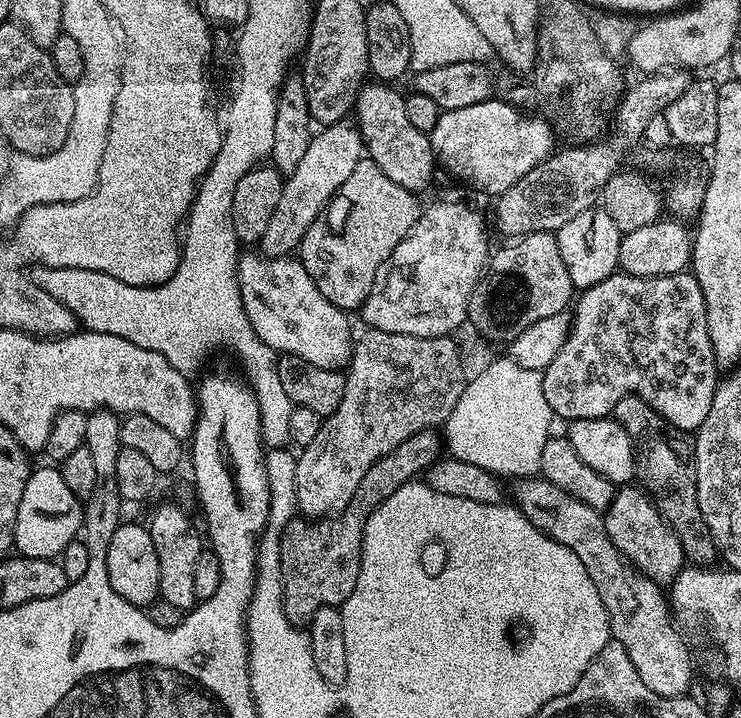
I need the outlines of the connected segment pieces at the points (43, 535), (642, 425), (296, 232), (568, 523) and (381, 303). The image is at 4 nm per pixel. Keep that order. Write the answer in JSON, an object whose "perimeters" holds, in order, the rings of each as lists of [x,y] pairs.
{"perimeters":[[[[37,467],[26,482],[26,490],[22,490],[22,502],[18,510],[18,526],[16,527],[15,551],[26,558],[46,558],[55,560],[70,541],[81,535],[84,523],[84,504],[81,497],[66,486],[59,467]]],[[[640,396],[622,398],[622,402],[614,406],[611,419],[617,420],[624,426],[626,434],[630,434],[632,448],[636,451],[635,479],[639,487],[655,500],[657,510],[672,527],[674,534],[678,534],[685,557],[696,566],[711,565],[718,553],[710,526],[706,526],[702,510],[698,510],[694,444],[689,433],[666,422],[666,418],[662,418],[662,414],[658,414],[658,410],[654,410],[654,406]]],[[[342,119],[337,124],[325,124],[313,135],[310,147],[298,162],[298,167],[287,173],[282,190],[282,198],[278,198],[278,207],[266,226],[266,234],[258,242],[258,248],[263,255],[270,258],[291,257],[306,238],[306,230],[314,226],[334,194],[354,174],[354,166],[365,159],[366,145],[359,128],[355,123]]],[[[536,474],[525,475],[513,484],[516,484],[512,488],[512,496],[516,499],[513,501],[520,513],[542,534],[566,546],[566,550],[574,550],[582,566],[586,566],[586,574],[590,574],[594,586],[598,586],[598,598],[602,598],[602,606],[606,606],[611,639],[626,650],[642,683],[659,696],[689,695],[692,658],[681,629],[674,623],[669,601],[665,593],[664,596],[660,593],[663,592],[661,585],[643,576],[629,564],[618,546],[610,542],[601,509],[578,502],[574,494],[566,494],[566,490]]],[[[450,200],[429,208],[427,205],[411,234],[398,242],[382,283],[366,298],[358,316],[377,332],[452,336],[455,328],[467,321],[468,303],[488,266],[487,228],[490,224],[484,221],[483,214],[464,204]]]]}

